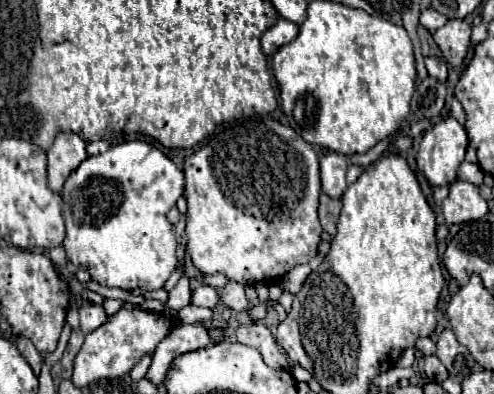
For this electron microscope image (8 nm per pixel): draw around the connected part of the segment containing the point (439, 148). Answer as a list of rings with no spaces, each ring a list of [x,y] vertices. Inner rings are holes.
[[[452,115],[442,117],[424,133],[418,151],[418,167],[432,187],[456,181],[456,171],[464,161],[466,147],[466,129]]]

